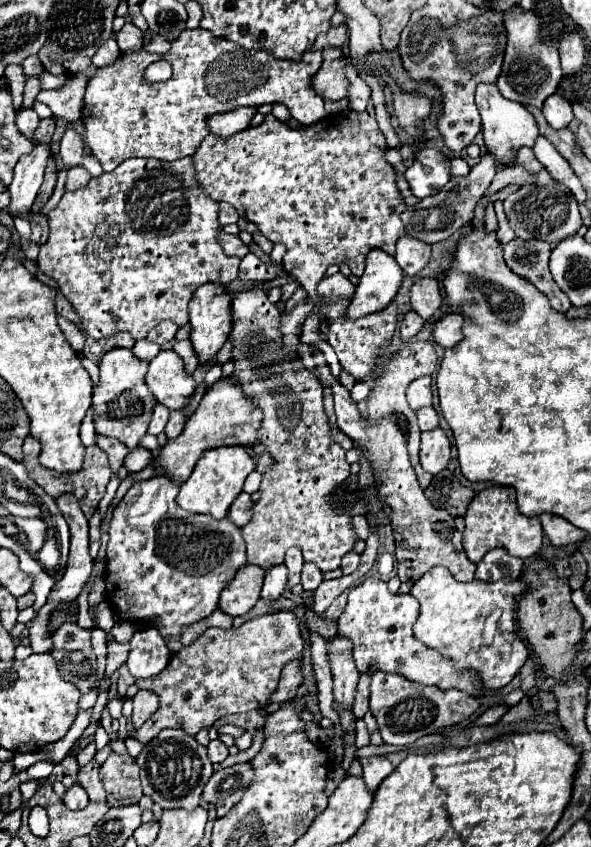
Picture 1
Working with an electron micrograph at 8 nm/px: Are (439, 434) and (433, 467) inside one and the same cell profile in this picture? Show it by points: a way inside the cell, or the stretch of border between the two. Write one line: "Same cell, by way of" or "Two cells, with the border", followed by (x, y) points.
Same cell, by way of (435, 451)

